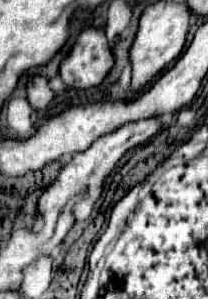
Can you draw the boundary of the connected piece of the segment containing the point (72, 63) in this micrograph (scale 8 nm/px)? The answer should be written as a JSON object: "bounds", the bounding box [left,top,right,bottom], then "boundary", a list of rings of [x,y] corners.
{"bounds":[59,27,113,89],"boundary":[[[87,27],[77,37],[71,53],[63,59],[59,77],[69,87],[91,89],[103,83],[113,63],[113,53],[103,29]]]}

